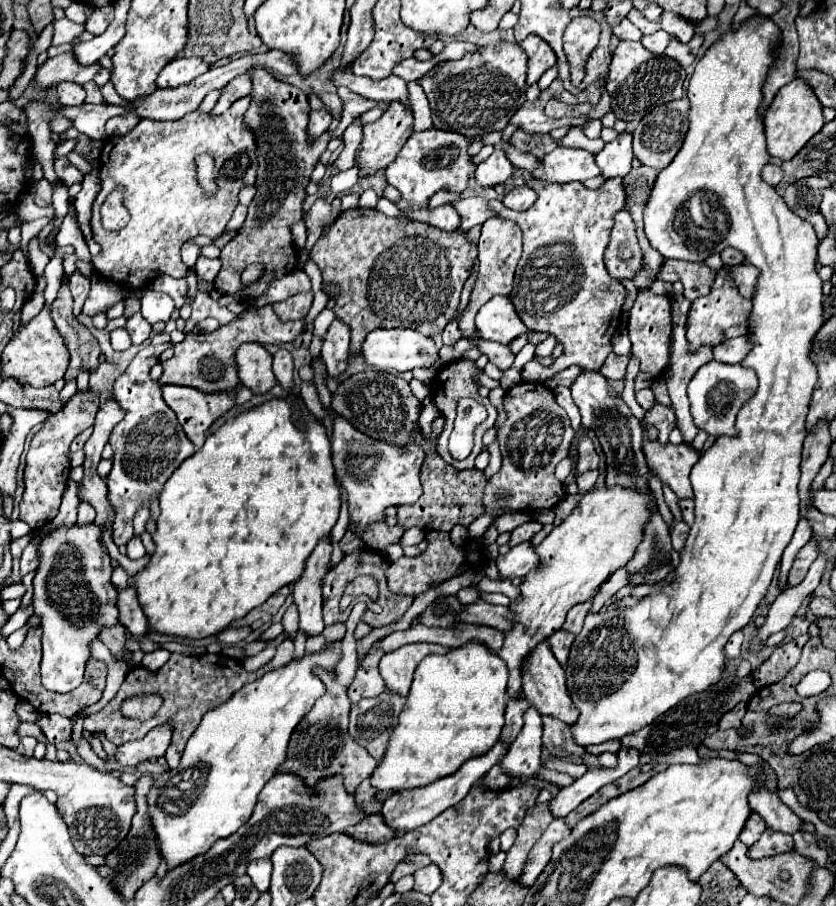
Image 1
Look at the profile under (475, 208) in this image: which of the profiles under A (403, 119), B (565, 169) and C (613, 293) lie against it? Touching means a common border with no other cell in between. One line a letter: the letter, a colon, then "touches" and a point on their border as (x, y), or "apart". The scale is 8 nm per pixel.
A: apart
B: apart
C: touches (492, 208)

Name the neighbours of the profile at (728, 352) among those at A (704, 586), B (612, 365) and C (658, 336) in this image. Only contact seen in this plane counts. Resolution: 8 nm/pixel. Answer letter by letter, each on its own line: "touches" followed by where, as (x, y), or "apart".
A: touches (750, 350)
B: apart
C: apart

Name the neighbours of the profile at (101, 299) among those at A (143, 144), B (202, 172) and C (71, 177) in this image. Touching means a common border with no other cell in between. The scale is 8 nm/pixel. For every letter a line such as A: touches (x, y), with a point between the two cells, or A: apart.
A: touches (111, 281)
B: apart
C: apart

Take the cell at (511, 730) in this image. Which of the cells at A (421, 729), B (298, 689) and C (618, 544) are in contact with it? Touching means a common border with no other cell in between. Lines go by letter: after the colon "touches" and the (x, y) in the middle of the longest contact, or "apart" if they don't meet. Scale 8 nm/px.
A: touches (504, 719)
B: apart
C: touches (515, 697)

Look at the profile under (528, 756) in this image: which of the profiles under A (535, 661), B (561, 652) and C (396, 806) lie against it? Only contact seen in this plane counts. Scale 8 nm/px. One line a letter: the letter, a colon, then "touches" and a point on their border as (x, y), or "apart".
A: touches (536, 709)
B: apart
C: touches (505, 753)

